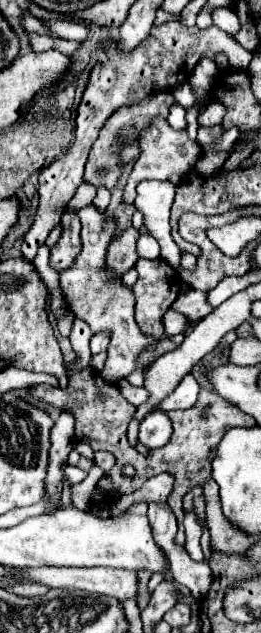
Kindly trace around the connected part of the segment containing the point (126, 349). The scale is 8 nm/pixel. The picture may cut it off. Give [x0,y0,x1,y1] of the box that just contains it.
[60,204,158,383]

